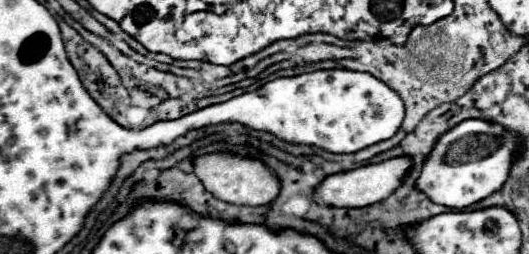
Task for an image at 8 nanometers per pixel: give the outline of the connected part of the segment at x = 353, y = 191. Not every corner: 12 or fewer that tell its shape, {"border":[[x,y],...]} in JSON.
{"border":[[394,157],[328,175],[314,197],[368,207],[400,187],[412,161]]}

